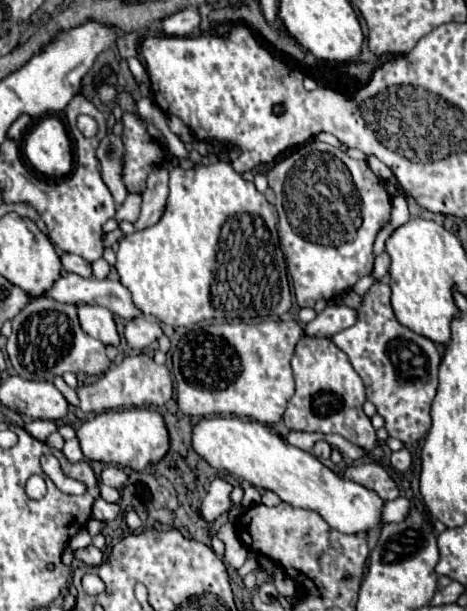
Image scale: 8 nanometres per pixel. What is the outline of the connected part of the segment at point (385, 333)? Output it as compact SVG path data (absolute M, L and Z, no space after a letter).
M377 281L359 307L359 321L345 331L339 331L331 341L347 353L353 369L365 383L367 399L385 419L385 429L391 437L407 443L419 441L431 429L431 401L437 393L439 351L437 345L401 325L391 309L389 285Z

